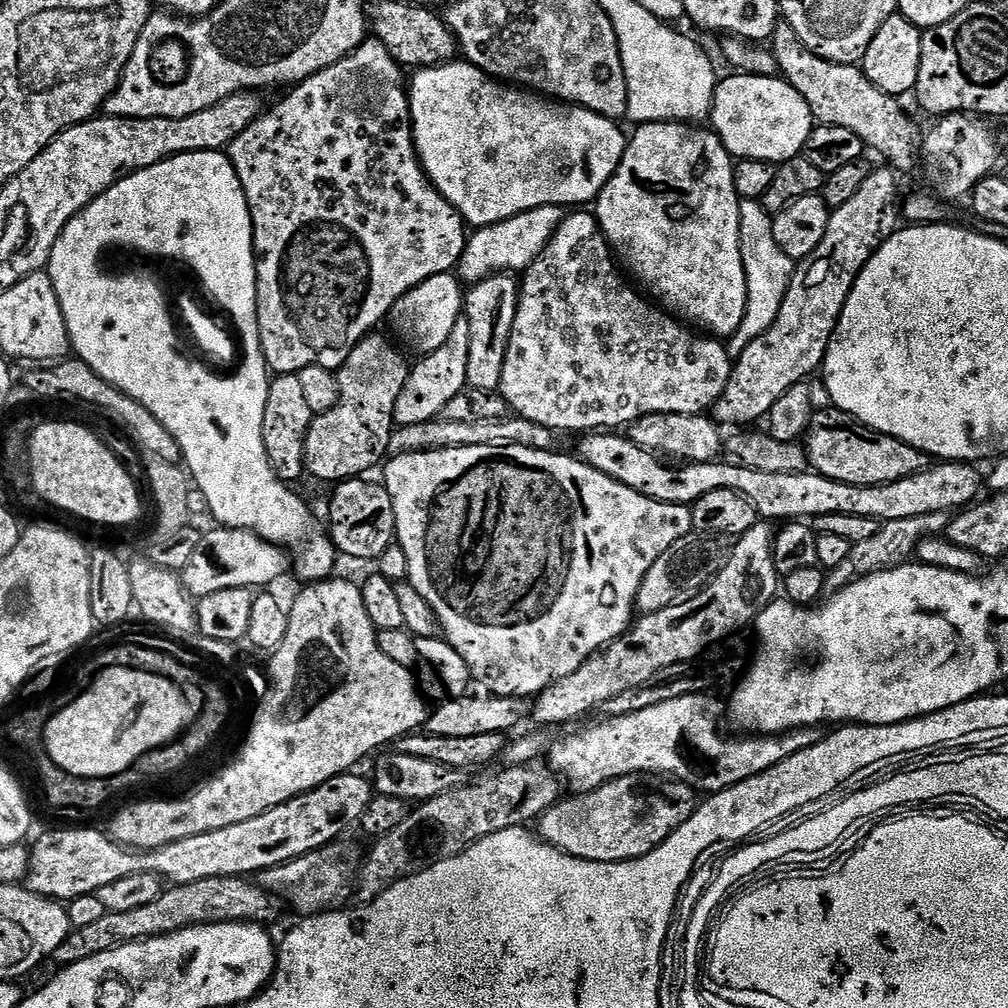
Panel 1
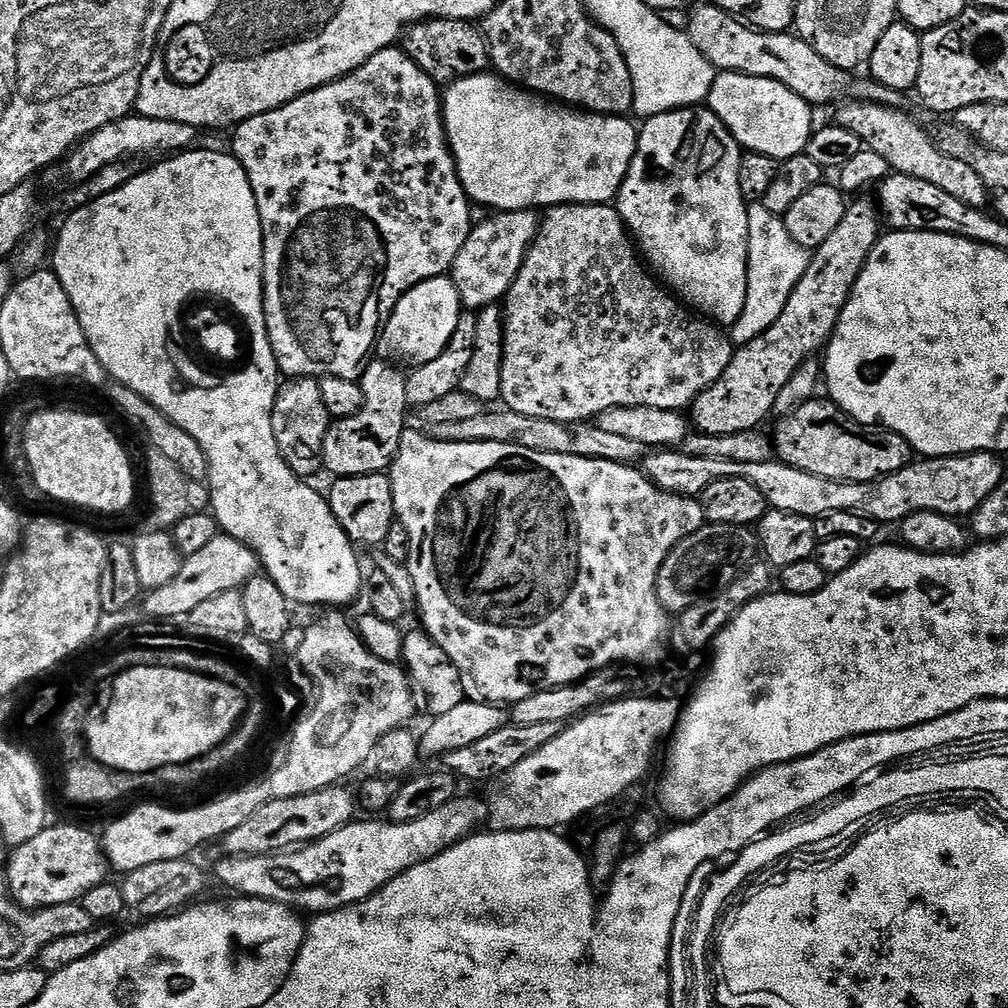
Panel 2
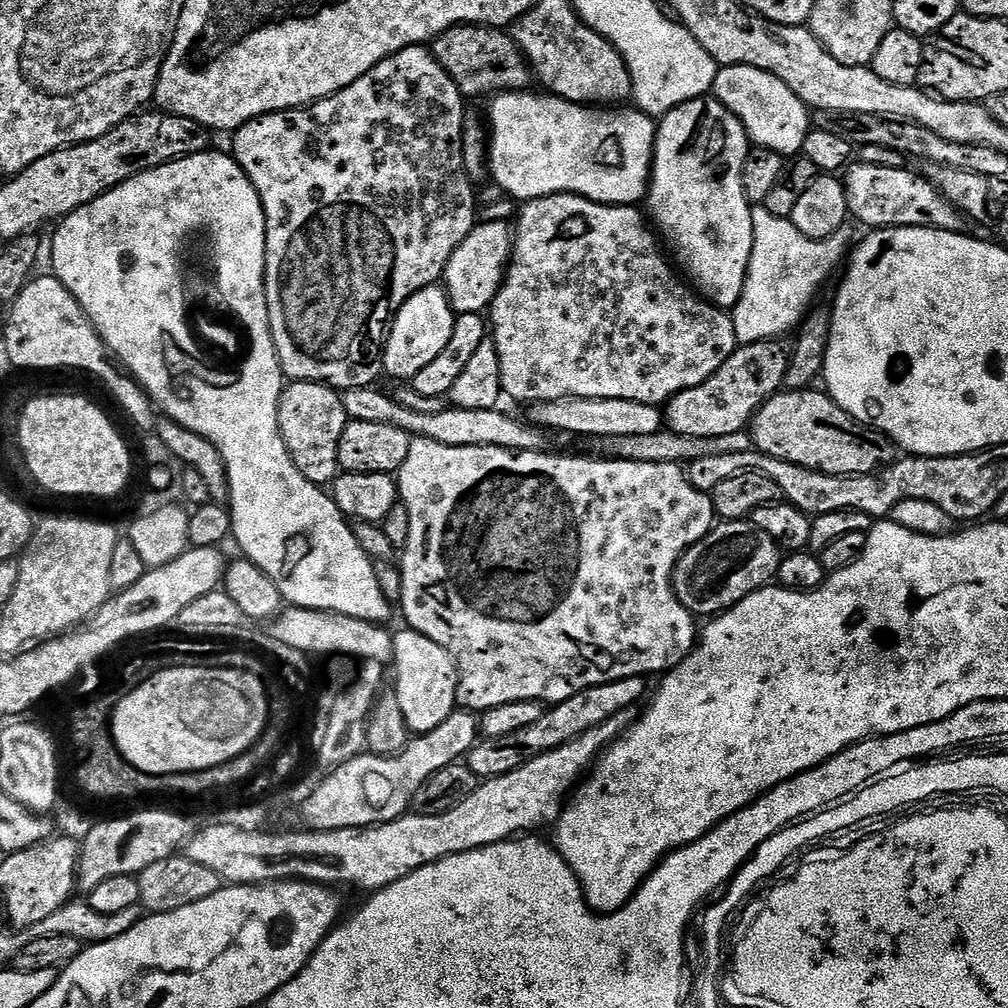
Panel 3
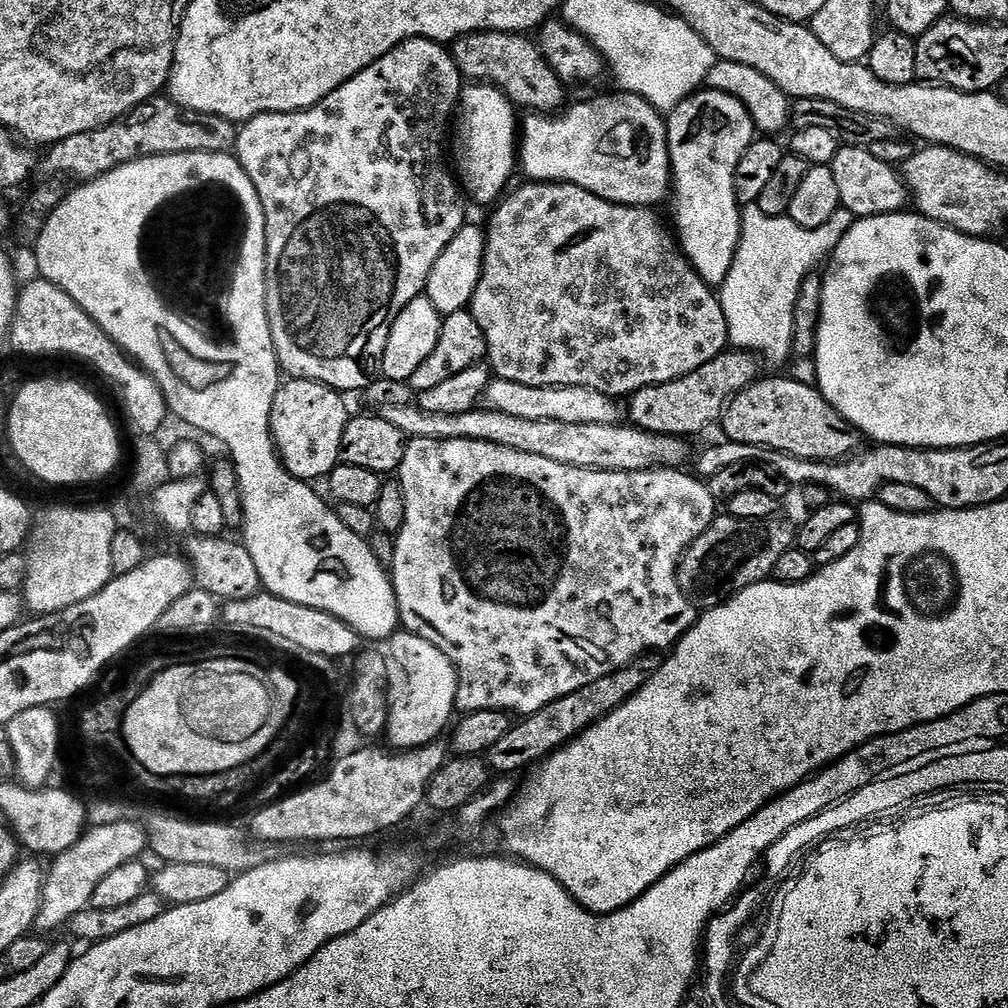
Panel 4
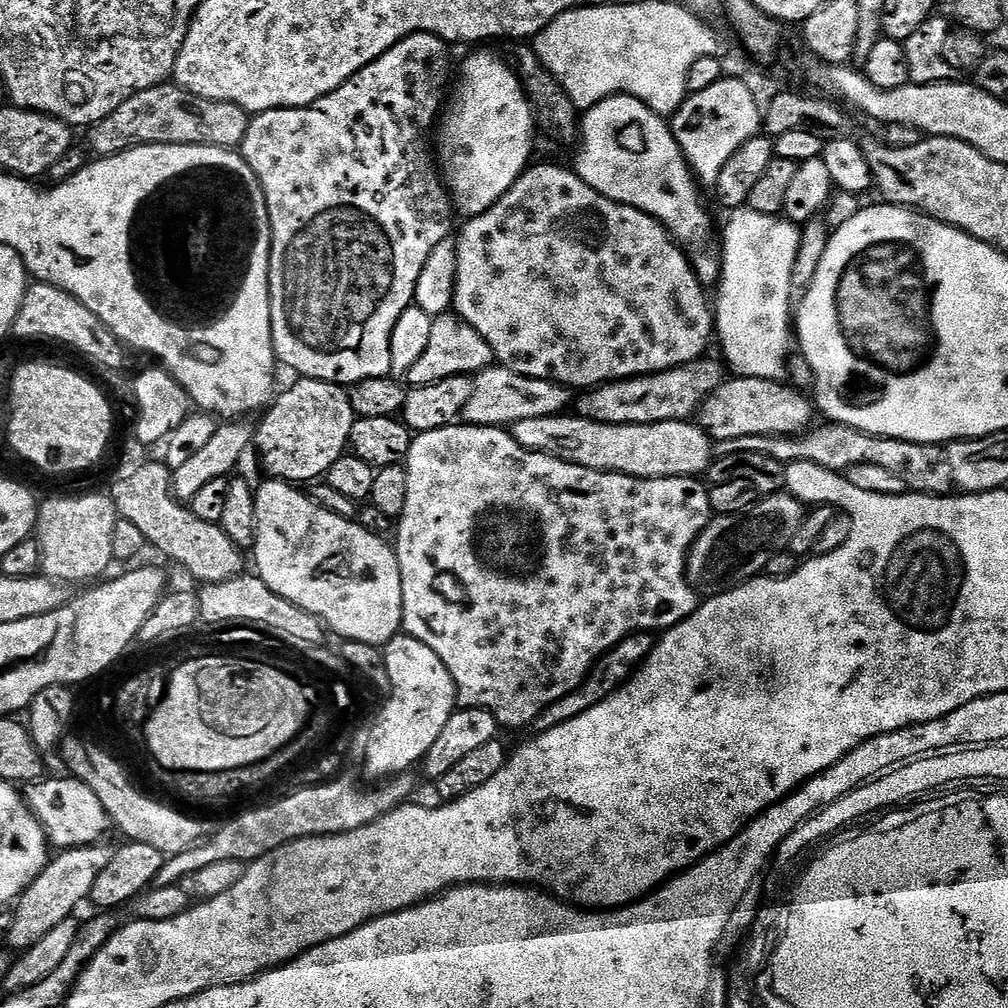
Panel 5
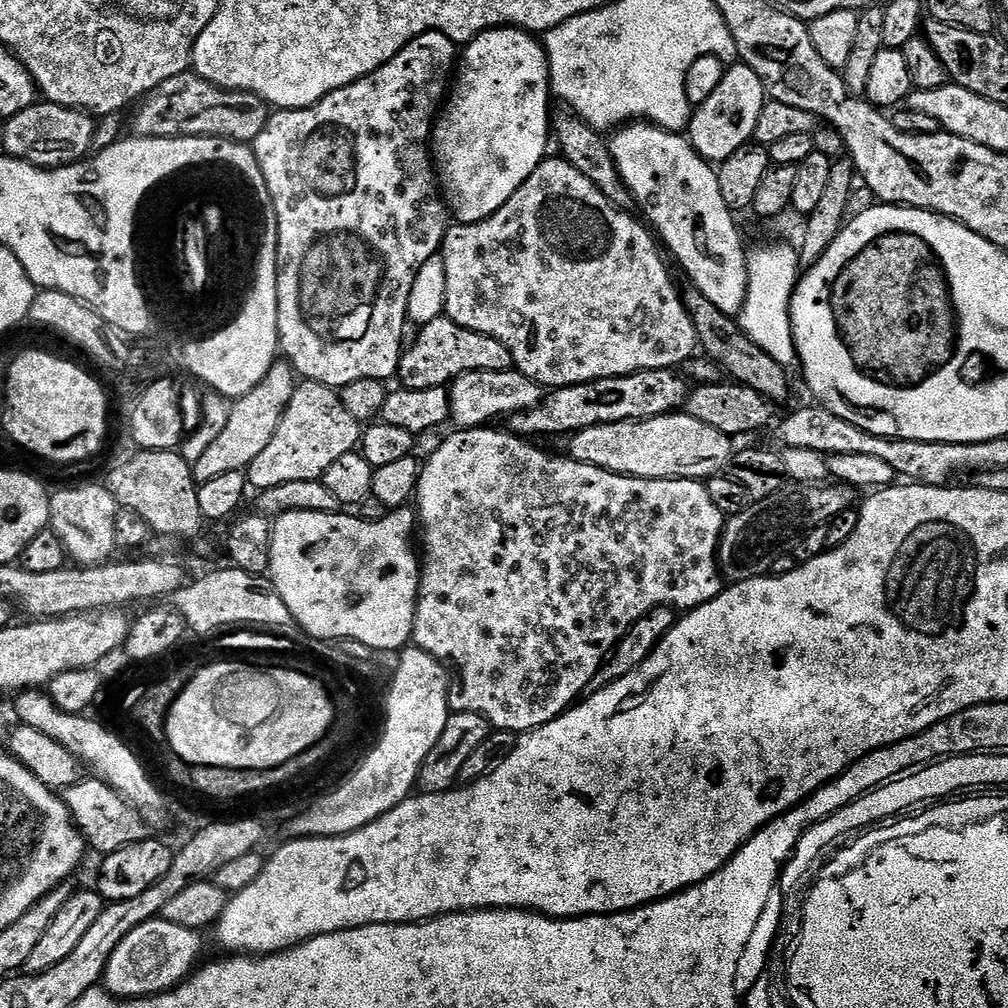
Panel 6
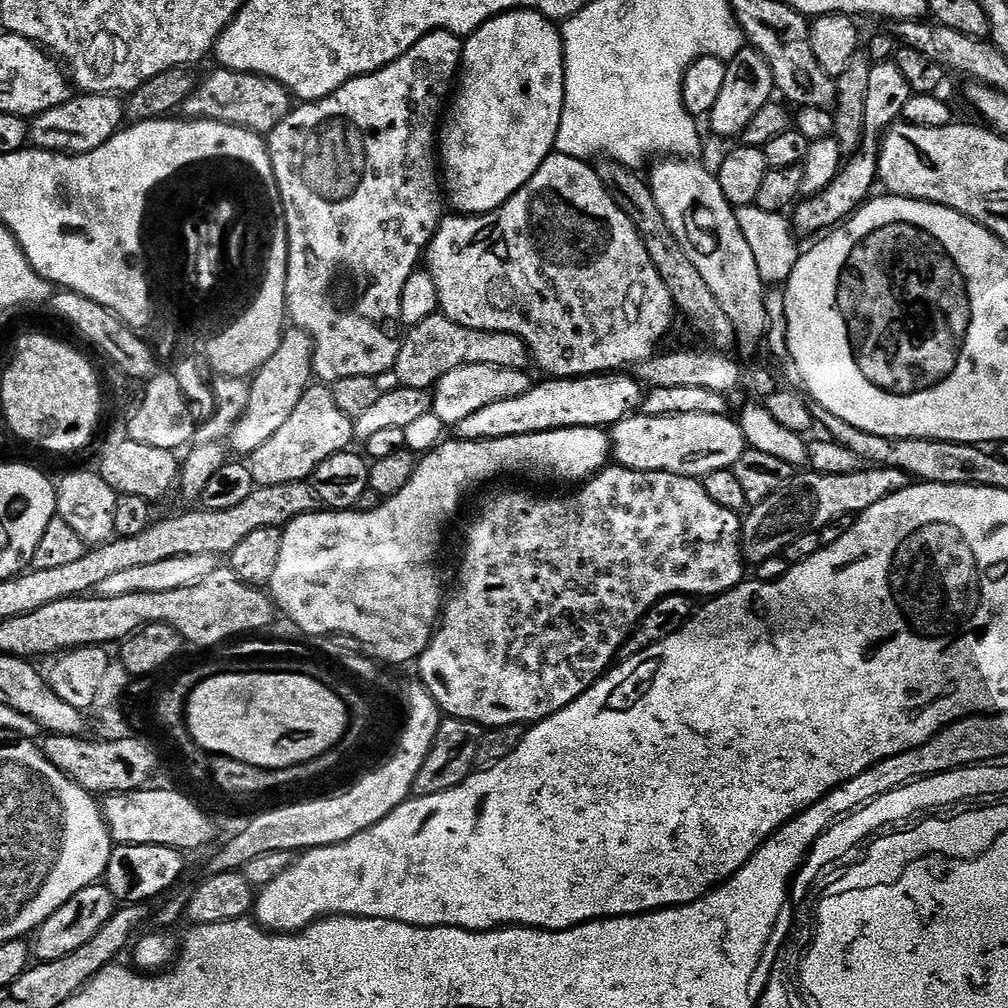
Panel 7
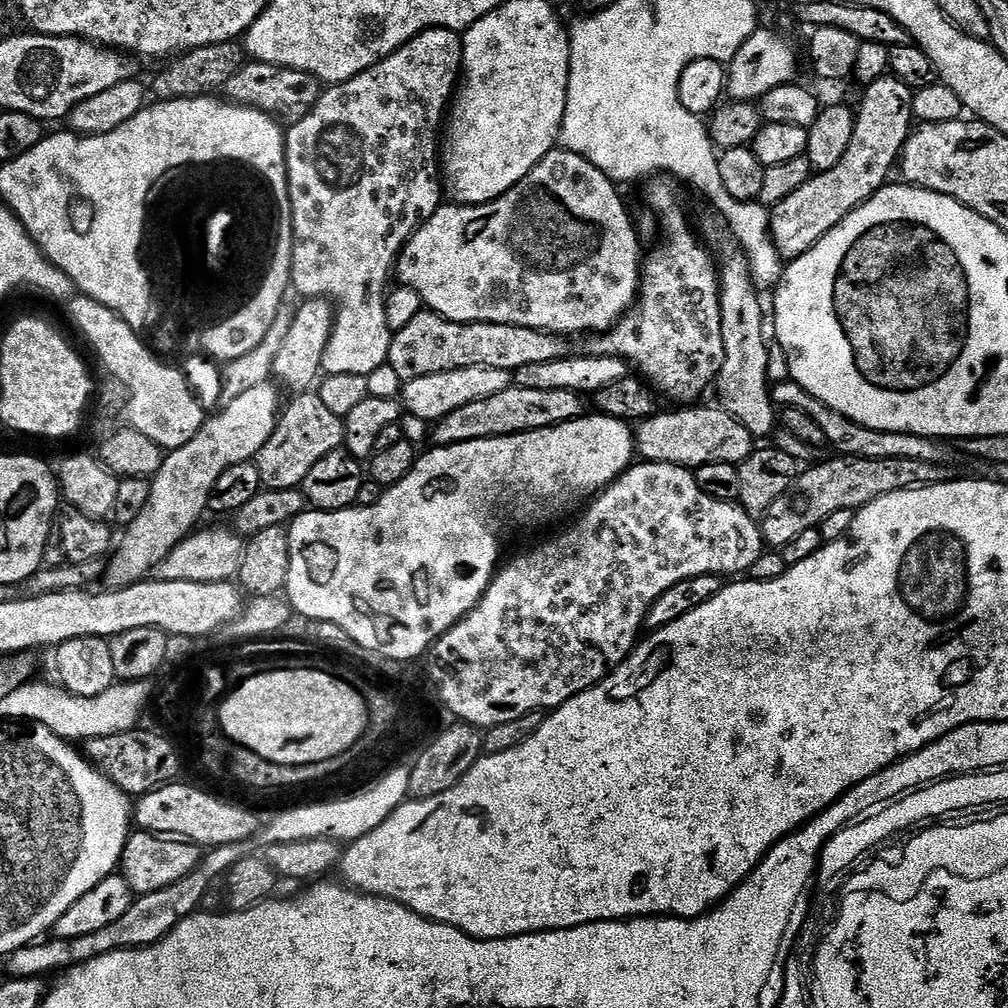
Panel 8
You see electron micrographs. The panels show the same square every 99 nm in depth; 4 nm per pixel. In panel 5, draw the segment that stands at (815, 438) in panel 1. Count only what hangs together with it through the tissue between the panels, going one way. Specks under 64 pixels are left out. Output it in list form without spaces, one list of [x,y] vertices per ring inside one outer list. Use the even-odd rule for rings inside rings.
[[[742,376],[730,378],[714,393],[698,414],[698,423],[713,441],[751,436],[798,436],[813,427],[814,404],[800,392],[778,380]]]

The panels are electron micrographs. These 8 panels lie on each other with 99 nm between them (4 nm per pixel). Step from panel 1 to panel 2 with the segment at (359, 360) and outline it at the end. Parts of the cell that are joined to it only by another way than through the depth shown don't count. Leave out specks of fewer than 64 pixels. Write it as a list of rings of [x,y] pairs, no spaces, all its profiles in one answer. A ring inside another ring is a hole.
[[[403,382],[367,385],[364,388],[364,404],[358,414],[335,421],[329,427],[324,443],[323,467],[329,468],[333,472],[331,475],[336,478],[365,476],[391,469],[393,460],[400,453],[400,440],[406,431],[404,419],[408,412],[410,405]]]

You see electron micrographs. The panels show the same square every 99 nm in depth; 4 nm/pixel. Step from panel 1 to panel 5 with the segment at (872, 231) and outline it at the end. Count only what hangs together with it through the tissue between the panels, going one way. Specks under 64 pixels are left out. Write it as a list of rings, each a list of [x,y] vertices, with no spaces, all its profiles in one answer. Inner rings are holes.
[[[701,358],[682,368],[654,372],[651,376],[633,376],[631,380],[615,380],[589,391],[584,400],[582,415],[599,424],[657,424],[675,420],[691,421],[706,401],[726,381],[725,365],[719,359]],[[720,364],[721,365],[720,365]],[[724,367],[724,368],[723,368]]]

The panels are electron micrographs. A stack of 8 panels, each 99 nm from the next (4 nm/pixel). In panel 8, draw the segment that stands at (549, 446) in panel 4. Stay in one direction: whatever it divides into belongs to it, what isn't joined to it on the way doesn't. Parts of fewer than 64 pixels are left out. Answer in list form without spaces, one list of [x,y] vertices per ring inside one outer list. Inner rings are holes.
[[[684,406],[679,410],[672,410],[676,412],[667,412],[667,410],[661,411],[659,414],[651,416],[649,420],[639,421],[638,427],[634,432],[634,448],[637,453],[640,452],[645,461],[654,463],[654,464],[679,464],[681,468],[686,468],[689,470],[695,470],[698,466],[703,464],[713,464],[714,462],[722,462],[723,464],[735,464],[739,466],[745,458],[751,454],[754,450],[754,438],[750,434],[750,430],[746,430],[746,426],[742,426],[742,422],[738,422],[731,414],[724,411],[723,408],[719,406],[713,406],[713,408],[696,408],[700,406]]]

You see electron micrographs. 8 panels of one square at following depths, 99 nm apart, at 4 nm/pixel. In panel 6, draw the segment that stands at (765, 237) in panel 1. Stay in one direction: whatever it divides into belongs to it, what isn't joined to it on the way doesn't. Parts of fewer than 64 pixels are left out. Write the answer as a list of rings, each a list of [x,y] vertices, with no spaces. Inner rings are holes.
[[[764,244],[747,253],[748,293],[738,323],[740,329],[774,362],[791,369],[797,363],[796,340],[792,337],[792,293],[796,291],[802,265],[797,249],[788,244]]]

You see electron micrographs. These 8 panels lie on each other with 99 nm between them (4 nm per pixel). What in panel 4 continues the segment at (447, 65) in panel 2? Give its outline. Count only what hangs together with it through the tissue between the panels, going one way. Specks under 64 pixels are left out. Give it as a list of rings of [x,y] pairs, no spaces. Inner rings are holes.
[[[471,32],[451,45],[452,61],[465,81],[491,84],[517,109],[528,108],[524,110],[532,114],[559,113],[569,89],[546,62],[539,43],[528,39],[532,38],[514,32]]]

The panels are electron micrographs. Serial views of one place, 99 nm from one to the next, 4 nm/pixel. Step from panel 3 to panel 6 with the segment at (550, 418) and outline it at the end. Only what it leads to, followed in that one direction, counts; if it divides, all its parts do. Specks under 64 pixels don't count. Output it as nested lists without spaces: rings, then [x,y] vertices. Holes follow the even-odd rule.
[[[467,372],[450,385],[452,393],[451,422],[457,429],[482,428],[496,422],[496,419],[507,418],[538,406],[546,392],[520,372]]]

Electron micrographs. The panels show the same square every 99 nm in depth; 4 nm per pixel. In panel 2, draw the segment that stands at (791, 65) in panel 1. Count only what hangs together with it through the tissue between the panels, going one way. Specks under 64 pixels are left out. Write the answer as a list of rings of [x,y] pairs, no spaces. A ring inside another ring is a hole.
[[[852,98],[837,108],[840,109],[836,112],[835,123],[850,130],[850,134],[858,134],[863,147],[886,158],[893,173],[930,182],[930,186],[938,186],[938,190],[954,194],[954,198],[958,198],[958,202],[966,202],[966,206],[982,209],[989,207],[990,190],[984,185],[982,178],[978,178],[978,170],[974,170],[974,166],[966,166],[966,162],[958,162],[958,158],[950,158],[950,154],[942,154],[930,132],[914,117],[907,116],[903,107],[888,108],[885,104],[870,104],[867,100]]]

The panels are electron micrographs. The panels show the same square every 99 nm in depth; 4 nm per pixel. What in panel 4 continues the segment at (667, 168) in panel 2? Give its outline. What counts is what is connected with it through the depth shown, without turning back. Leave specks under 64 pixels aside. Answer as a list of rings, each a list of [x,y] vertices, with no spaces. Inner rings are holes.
[[[711,90],[697,91],[678,107],[671,109],[666,127],[668,153],[672,163],[670,205],[672,204],[673,210],[676,211],[674,235],[692,269],[709,286],[719,286],[730,274],[730,266],[740,245],[742,206],[736,201],[734,194],[734,170],[738,170],[738,162],[746,149],[752,145],[758,129],[741,100],[728,93]]]

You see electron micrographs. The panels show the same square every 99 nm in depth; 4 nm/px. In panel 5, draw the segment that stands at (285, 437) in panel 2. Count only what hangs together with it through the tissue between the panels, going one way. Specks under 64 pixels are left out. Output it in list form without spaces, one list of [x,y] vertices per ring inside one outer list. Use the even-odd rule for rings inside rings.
[[[303,378],[295,382],[297,384],[293,388],[286,389],[280,397],[277,395],[263,413],[264,421],[261,422],[260,429],[257,427],[254,432],[254,444],[257,449],[260,447],[260,460],[271,479],[286,480],[290,484],[304,486],[307,480],[316,482],[327,477],[330,466],[334,466],[334,462],[346,455],[350,448],[350,430],[358,417],[352,408],[348,392],[341,385]]]

